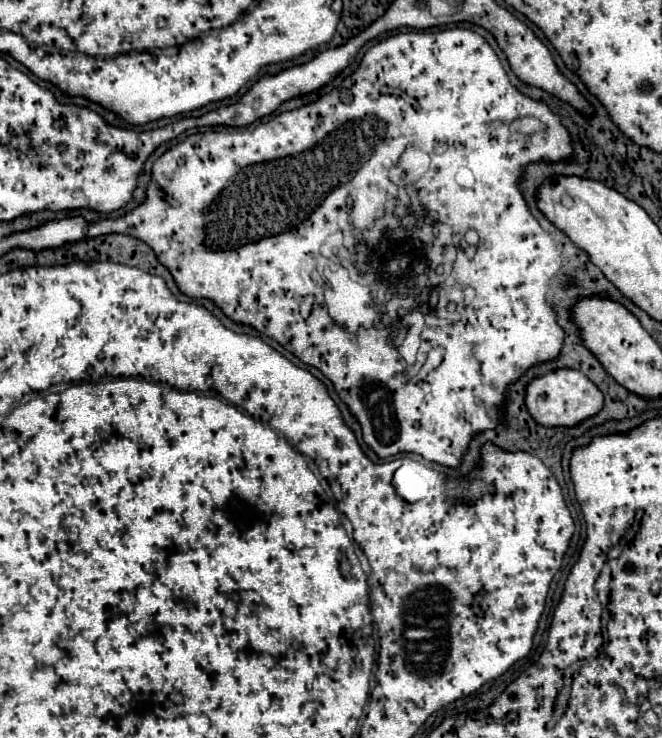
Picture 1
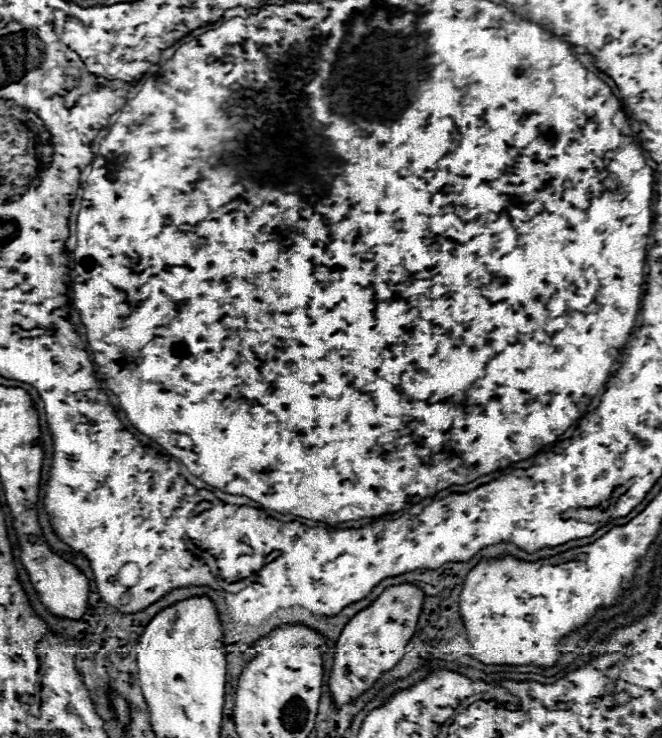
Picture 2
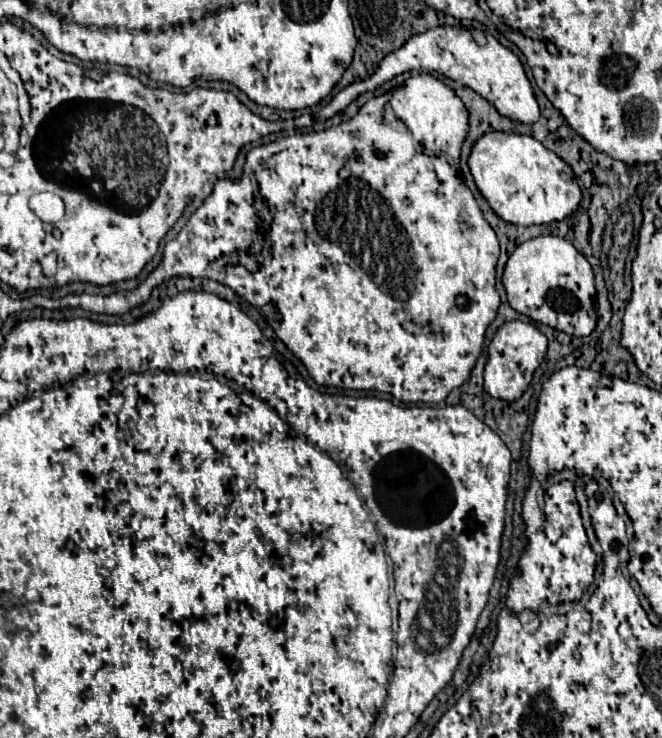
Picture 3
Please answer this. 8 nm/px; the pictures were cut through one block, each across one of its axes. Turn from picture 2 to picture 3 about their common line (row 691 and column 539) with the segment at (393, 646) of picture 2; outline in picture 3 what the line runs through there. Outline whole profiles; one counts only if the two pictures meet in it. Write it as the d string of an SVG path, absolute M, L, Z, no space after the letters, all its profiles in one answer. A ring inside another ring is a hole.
M520 320L500 326L494 340L488 346L488 362L484 368L484 390L492 398L508 402L518 400L526 392L538 366L544 362L546 350L548 350L548 338L536 326Z

